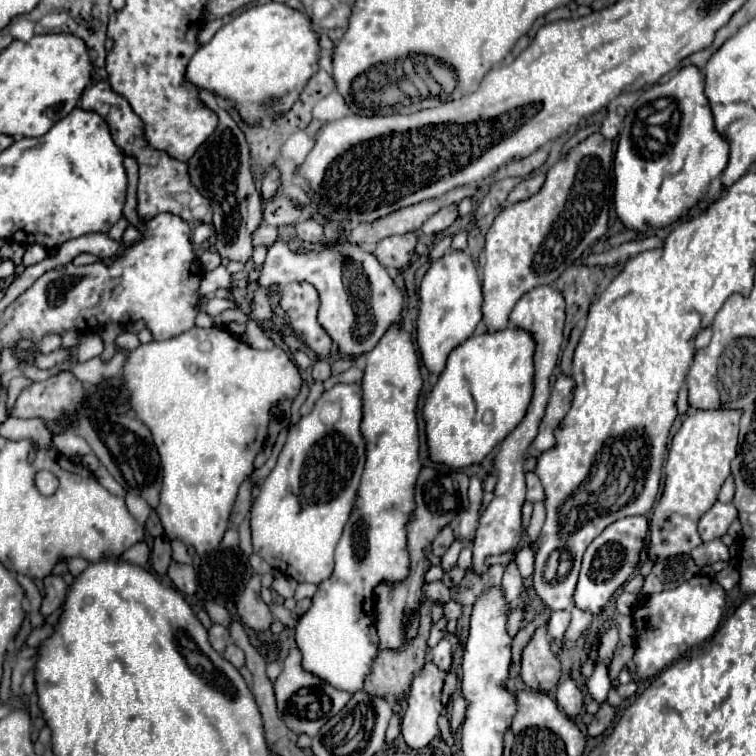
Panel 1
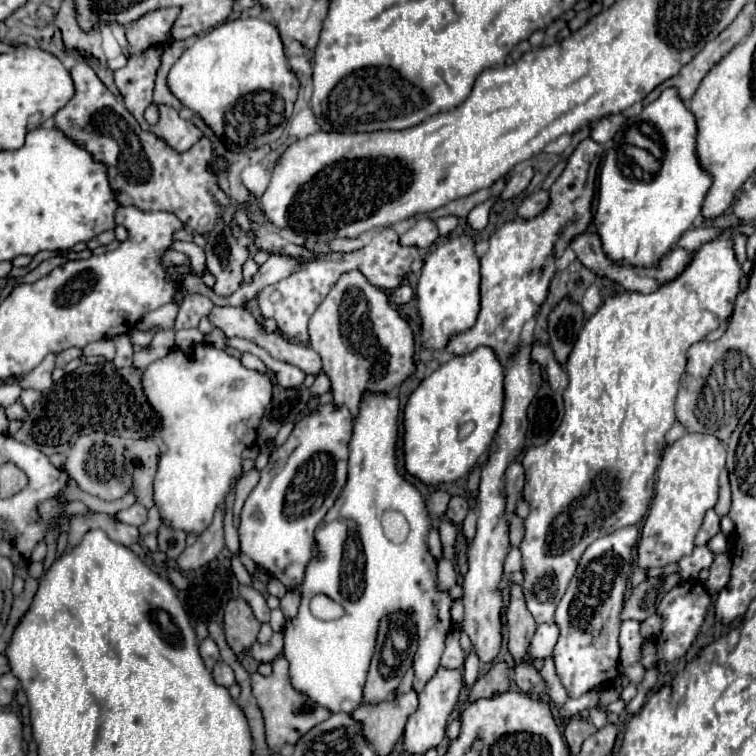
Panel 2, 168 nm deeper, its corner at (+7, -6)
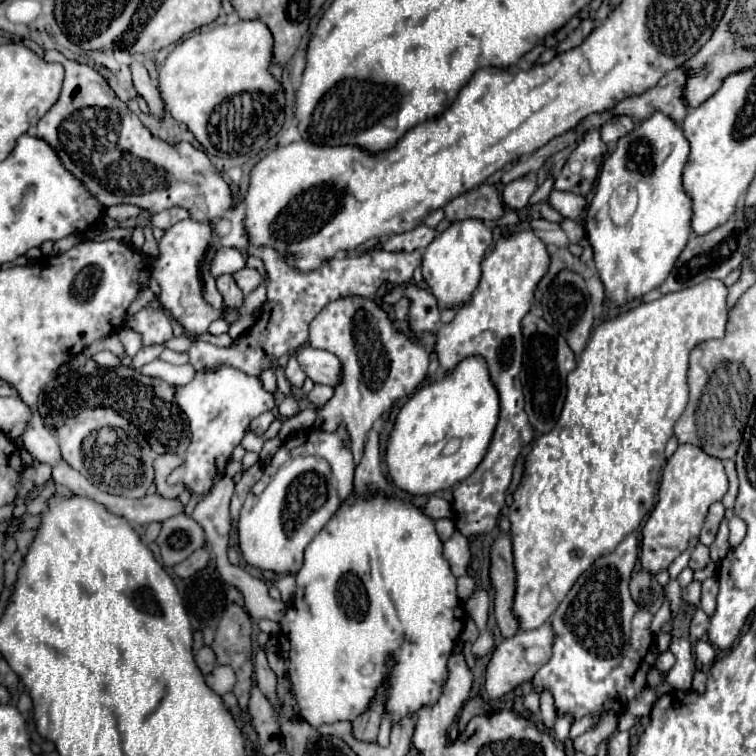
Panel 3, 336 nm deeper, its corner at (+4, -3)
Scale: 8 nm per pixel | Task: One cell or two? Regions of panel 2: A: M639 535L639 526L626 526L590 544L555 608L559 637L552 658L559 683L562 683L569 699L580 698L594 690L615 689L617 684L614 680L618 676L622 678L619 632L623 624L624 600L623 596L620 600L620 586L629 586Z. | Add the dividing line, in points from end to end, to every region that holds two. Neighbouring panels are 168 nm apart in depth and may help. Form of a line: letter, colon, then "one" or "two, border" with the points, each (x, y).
A: one

